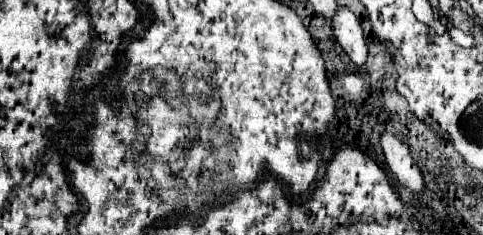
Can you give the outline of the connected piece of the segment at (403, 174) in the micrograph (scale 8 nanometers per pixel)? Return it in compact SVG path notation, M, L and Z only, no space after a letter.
M381 134L381 146L385 152L385 160L389 170L397 176L397 180L413 194L423 196L425 192L425 182L423 182L423 174L421 170L415 166L409 148L399 142L393 134Z

